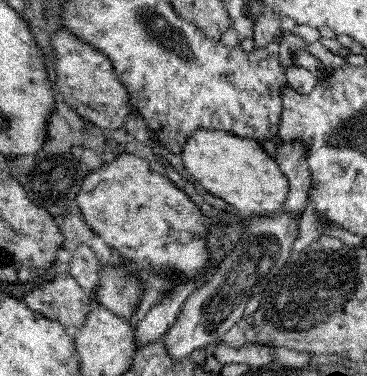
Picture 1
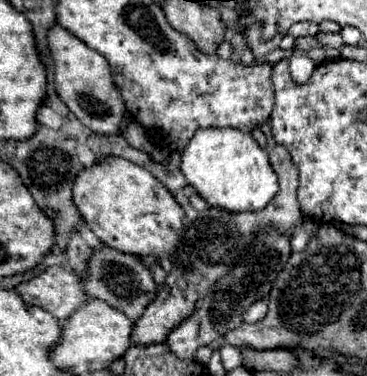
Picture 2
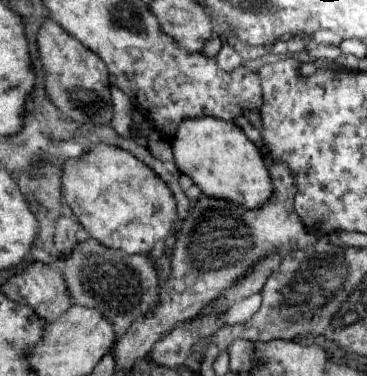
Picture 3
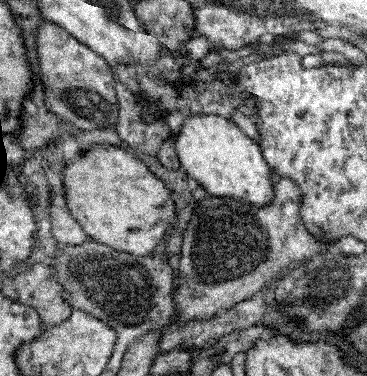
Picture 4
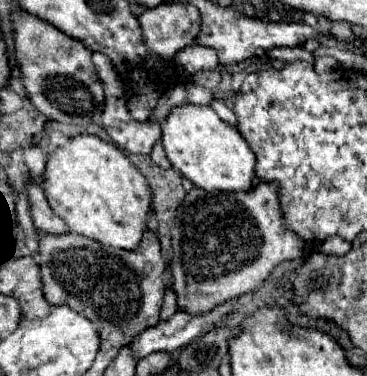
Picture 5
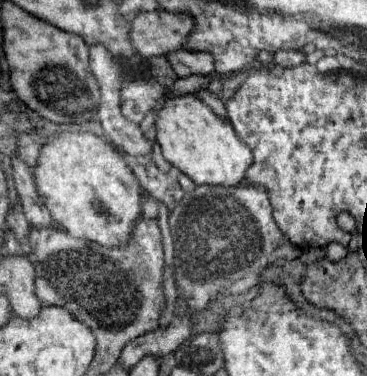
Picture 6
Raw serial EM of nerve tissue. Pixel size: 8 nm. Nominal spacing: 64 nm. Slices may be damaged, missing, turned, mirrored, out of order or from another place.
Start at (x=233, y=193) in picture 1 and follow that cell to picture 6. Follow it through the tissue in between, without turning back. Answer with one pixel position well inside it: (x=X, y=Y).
(x=192, y=138)

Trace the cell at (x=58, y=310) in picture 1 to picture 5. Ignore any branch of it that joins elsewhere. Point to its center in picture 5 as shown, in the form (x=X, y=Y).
(x=20, y=278)

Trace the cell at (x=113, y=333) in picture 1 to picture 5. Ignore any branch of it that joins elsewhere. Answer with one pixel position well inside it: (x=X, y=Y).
(x=47, y=354)

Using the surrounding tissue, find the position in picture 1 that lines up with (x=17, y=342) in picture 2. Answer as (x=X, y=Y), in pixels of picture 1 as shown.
(x=20, y=347)

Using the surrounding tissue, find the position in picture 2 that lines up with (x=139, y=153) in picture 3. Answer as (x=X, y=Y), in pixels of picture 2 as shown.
(x=139, y=162)

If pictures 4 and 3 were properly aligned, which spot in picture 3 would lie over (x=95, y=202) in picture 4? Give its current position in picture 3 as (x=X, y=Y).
(x=86, y=197)

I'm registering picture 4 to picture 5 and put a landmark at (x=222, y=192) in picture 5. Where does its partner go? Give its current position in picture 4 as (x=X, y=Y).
(x=231, y=197)

